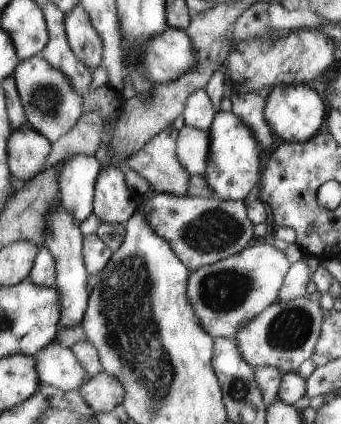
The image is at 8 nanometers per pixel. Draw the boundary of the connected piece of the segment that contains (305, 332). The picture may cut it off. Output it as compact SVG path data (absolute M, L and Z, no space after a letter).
M307 297L271 304L262 314L247 322L237 334L238 343L245 358L255 369L258 367L276 367L283 373L295 372L314 354L322 332L324 313L317 301Z

